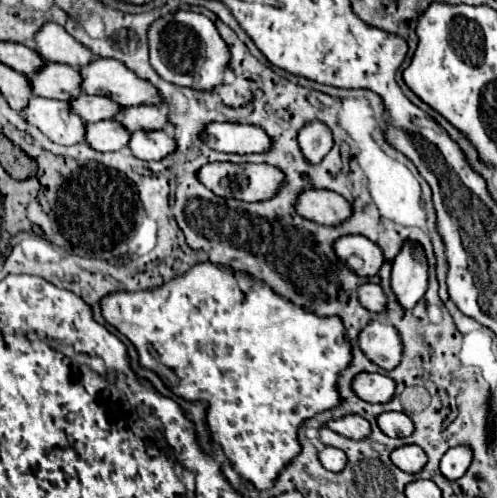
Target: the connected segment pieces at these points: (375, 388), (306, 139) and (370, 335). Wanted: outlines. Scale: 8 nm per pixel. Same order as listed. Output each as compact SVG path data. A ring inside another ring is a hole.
M368 372L358 374L352 382L352 388L362 400L370 404L386 404L392 400L396 392L396 384L392 378L384 374L368 374Z
M312 120L298 132L298 142L304 158L312 164L320 162L332 148L332 132L320 120Z
M372 320L360 332L360 346L364 354L384 370L396 368L402 362L402 340L392 324Z

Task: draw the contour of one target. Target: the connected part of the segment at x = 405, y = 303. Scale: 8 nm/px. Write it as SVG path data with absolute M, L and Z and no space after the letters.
M406 240L392 266L392 290L402 308L414 308L428 284L428 260L422 244Z

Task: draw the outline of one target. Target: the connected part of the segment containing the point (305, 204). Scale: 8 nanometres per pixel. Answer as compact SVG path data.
M304 190L298 198L296 212L308 220L314 220L324 226L338 226L342 220L350 218L350 202L330 190Z

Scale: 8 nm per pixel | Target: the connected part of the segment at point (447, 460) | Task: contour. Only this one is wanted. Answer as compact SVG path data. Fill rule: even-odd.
M462 444L458 448L450 448L440 462L440 472L448 478L448 480L456 480L460 476L466 474L468 466L472 464L472 448Z

